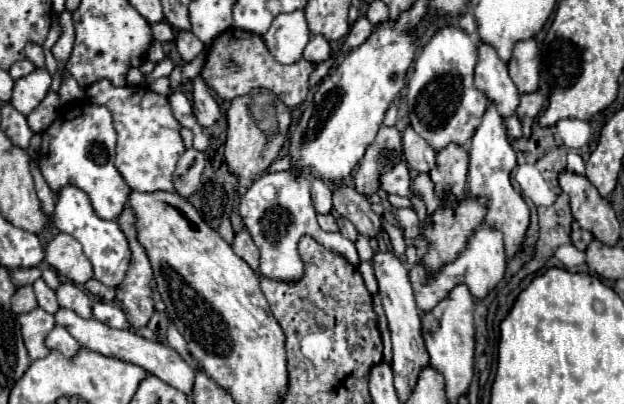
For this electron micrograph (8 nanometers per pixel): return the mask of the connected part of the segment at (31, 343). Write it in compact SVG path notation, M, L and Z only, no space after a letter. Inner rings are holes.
M42 308L20 314L18 322L22 326L22 338L32 360L44 358L50 350L44 346L44 336L54 328L54 316L46 314Z

